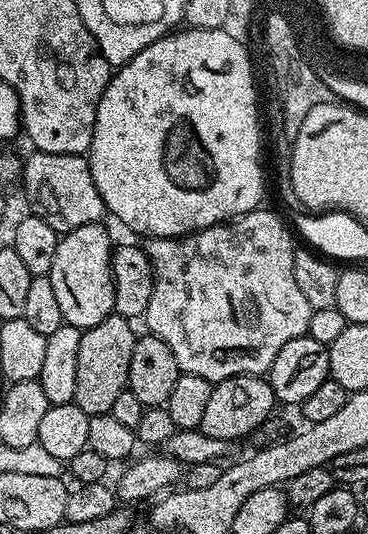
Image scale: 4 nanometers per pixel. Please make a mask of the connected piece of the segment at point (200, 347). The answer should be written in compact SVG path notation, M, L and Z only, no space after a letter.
M257 207L250 213L244 213L231 221L219 225L211 225L208 229L199 229L197 233L190 233L182 237L150 237L147 238L146 248L148 258L154 271L154 295L150 295L150 307L146 307L143 320L148 321L147 332L151 336L162 339L170 351L174 351L174 359L178 359L178 367L181 373L198 375L202 379L213 383L225 381L231 377L242 377L245 375L264 375L274 363L278 351L290 343L290 339L298 339L305 336L310 323L312 307L302 295L301 289L294 279L294 257L296 249L292 245L294 233L291 228L284 226L284 221L276 213L271 213L265 207Z

